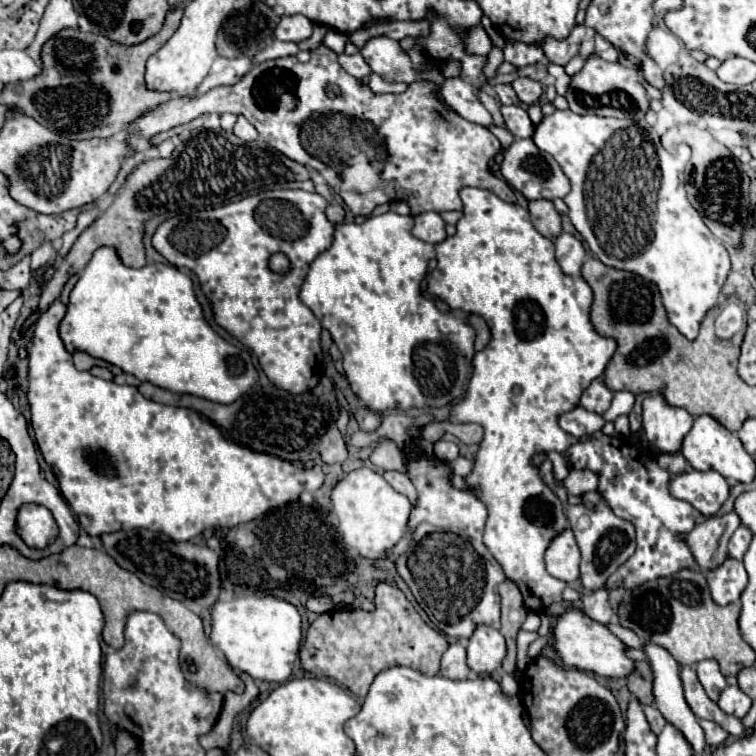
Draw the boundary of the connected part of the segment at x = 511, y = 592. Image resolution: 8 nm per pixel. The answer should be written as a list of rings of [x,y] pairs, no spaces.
[[[505,580],[499,586],[499,594],[501,594],[501,634],[507,640],[507,656],[501,664],[503,672],[515,676],[517,674],[517,666],[515,666],[515,636],[521,628],[521,624],[527,618],[525,612],[525,604],[523,604],[523,596],[519,592],[519,588],[511,582]]]

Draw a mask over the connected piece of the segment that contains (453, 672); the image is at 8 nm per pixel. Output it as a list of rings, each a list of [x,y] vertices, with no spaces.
[[[459,642],[449,644],[449,648],[445,650],[439,674],[449,680],[465,680],[469,676],[469,666],[465,662],[465,648]]]

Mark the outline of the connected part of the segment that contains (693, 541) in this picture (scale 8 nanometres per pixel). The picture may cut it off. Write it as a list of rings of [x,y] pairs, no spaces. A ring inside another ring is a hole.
[[[735,512],[723,516],[709,516],[699,522],[687,534],[687,546],[691,548],[697,564],[705,570],[717,568],[725,560],[727,542],[739,524],[741,522]]]

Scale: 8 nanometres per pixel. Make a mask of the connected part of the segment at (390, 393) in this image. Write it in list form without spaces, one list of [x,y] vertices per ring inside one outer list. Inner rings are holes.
[[[385,212],[381,216],[371,216],[367,218],[363,224],[337,224],[335,226],[335,236],[333,236],[333,244],[329,250],[325,250],[323,254],[319,254],[311,268],[309,268],[309,274],[301,286],[301,292],[299,292],[299,298],[301,302],[319,318],[321,326],[325,326],[331,336],[333,336],[333,342],[339,346],[341,354],[343,354],[343,368],[345,368],[345,376],[349,380],[349,386],[351,390],[355,392],[355,396],[359,400],[365,402],[365,406],[373,412],[383,412],[383,410],[409,410],[409,408],[439,408],[439,406],[447,406],[447,404],[455,404],[467,390],[467,384],[469,384],[469,378],[471,378],[471,358],[473,358],[473,340],[475,340],[475,332],[473,328],[465,322],[465,312],[451,312],[451,314],[443,314],[437,310],[437,306],[427,300],[423,294],[421,294],[421,280],[427,272],[427,262],[435,256],[435,248],[433,244],[427,244],[419,238],[415,238],[411,234],[411,228],[413,228],[413,216],[401,216],[397,212]],[[427,344],[437,344],[441,348],[445,348],[445,358],[433,354],[427,350]]]

